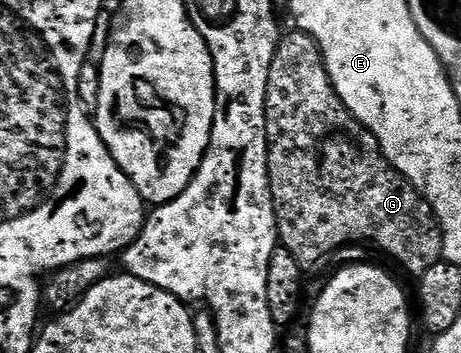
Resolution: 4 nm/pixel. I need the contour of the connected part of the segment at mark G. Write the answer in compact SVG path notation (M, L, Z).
M293 31L281 38L278 42L278 50L272 59L272 67L268 71L268 91L266 92L266 150L268 151L268 175L270 176L270 190L274 200L274 210L278 220L278 240L281 248L292 251L296 255L296 263L300 263L303 271L310 271L313 265L318 265L329 253L337 251L341 245L346 245L349 241L371 241L374 245L379 245L388 256L394 261L399 261L408 272L413 275L420 275L428 271L436 262L442 260L442 232L440 223L428 203L428 199L422 197L422 192L411 183L403 173L396 171L392 163L382 153L380 143L372 131L365 129L346 110L346 104L336 95L332 87L332 79L328 75L326 65L322 61L322 52L316 43L316 39L311 33Z

